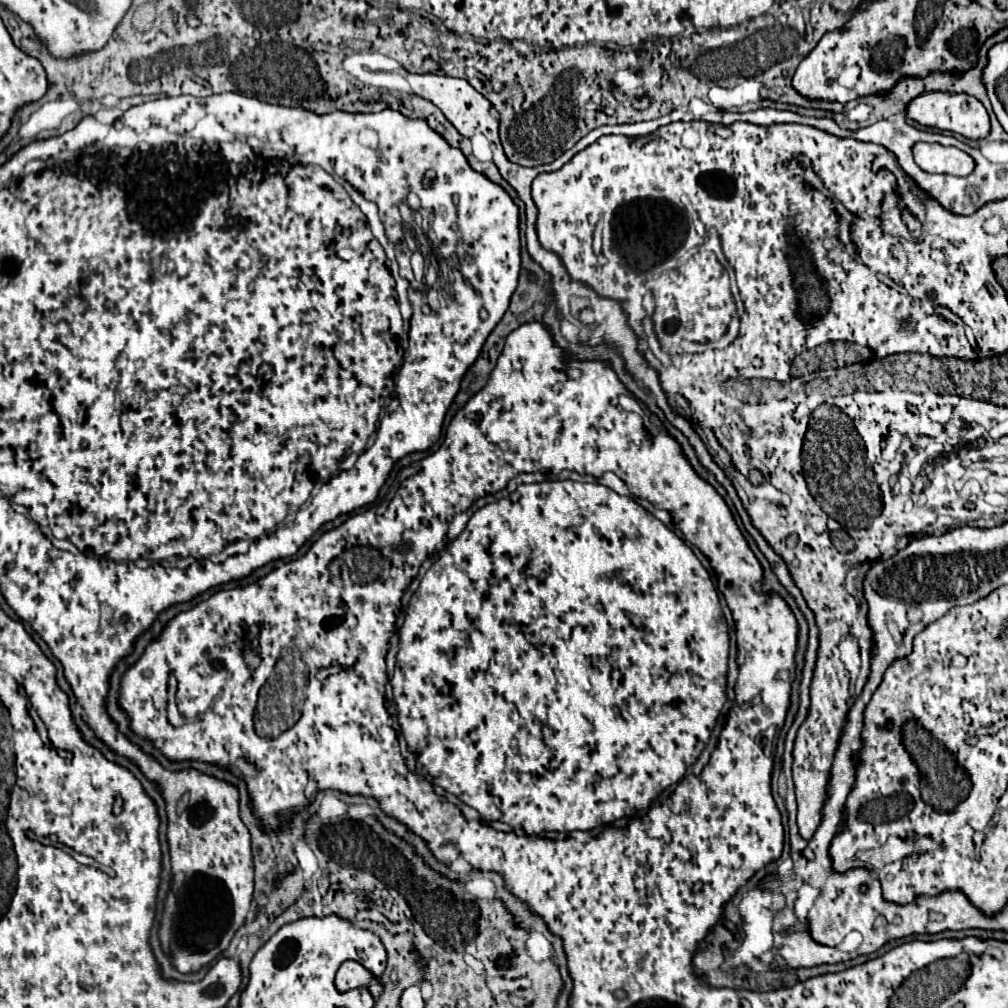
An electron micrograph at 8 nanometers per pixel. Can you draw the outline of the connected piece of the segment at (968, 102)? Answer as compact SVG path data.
M921 92L917 98L913 98L907 104L907 118L915 120L921 126L929 126L929 128L939 128L939 130L949 130L949 132L957 132L965 138L985 138L989 134L989 120L987 114L979 114L985 112L983 104L969 96L969 94L953 94L953 92Z

